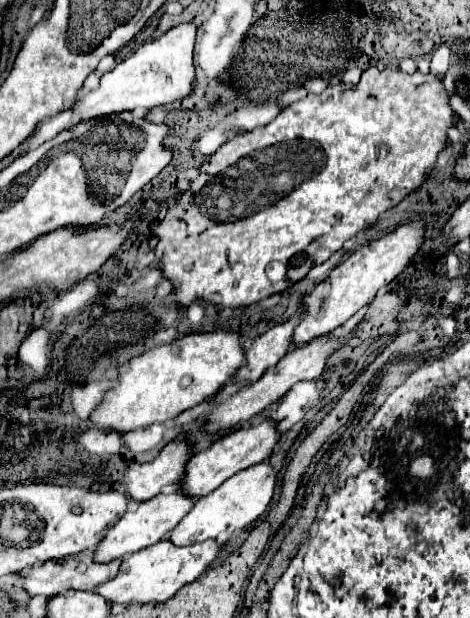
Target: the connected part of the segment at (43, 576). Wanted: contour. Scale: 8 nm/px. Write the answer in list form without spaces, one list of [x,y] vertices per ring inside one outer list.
[[[86,550],[80,554],[68,556],[64,560],[50,560],[50,562],[44,562],[42,566],[32,566],[30,570],[22,570],[20,576],[24,578],[22,588],[30,596],[40,594],[40,596],[52,598],[64,590],[94,590],[98,584],[110,580],[118,572],[118,566],[120,566],[120,560],[108,562],[108,564],[96,564],[96,562],[92,562],[92,552]]]

